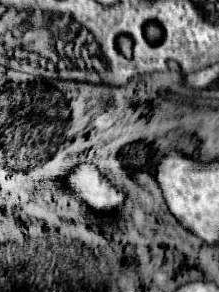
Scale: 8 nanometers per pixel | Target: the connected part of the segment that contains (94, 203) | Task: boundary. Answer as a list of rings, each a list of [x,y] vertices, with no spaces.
[[[90,162],[74,166],[72,172],[62,178],[62,186],[80,204],[86,204],[92,214],[114,214],[126,200],[126,192],[110,184]]]

